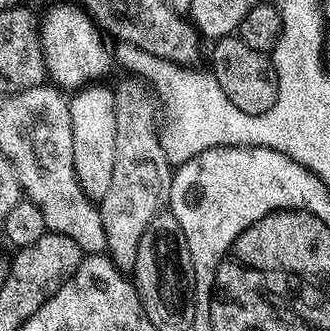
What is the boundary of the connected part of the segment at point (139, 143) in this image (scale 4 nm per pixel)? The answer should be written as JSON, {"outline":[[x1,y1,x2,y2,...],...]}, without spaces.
{"outline":[[121,77,115,83,115,170,111,176,111,186,107,188,107,197,99,201,103,229,107,233,107,253,120,271,132,273,135,269,135,257,139,257,139,241,143,241,143,233,147,233,147,225,156,215,166,210,174,168,167,161,167,153,163,153,161,133,159,130,159,100,152,86,138,77]]}

